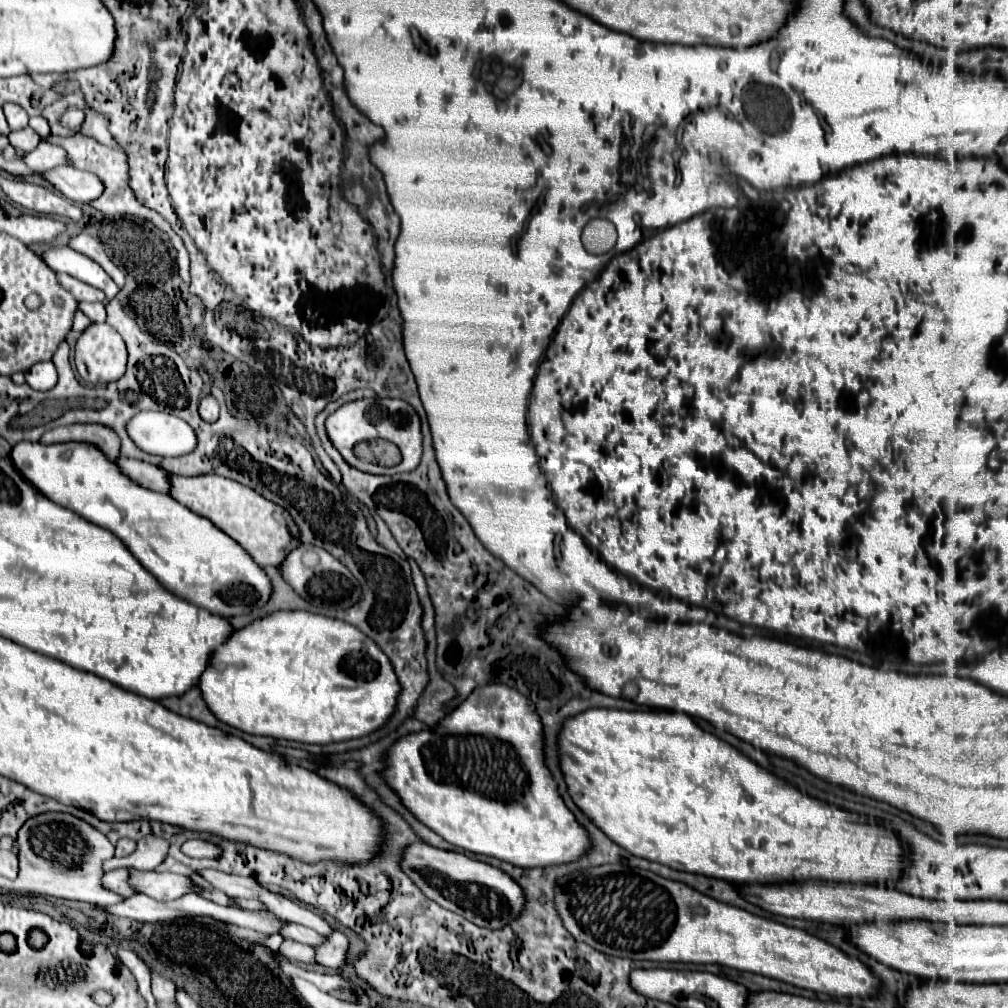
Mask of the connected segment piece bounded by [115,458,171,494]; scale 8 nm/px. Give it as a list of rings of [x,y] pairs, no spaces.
[[[117,458],[115,462],[123,474],[133,478],[141,486],[145,486],[153,492],[165,492],[165,494],[169,492],[169,486],[171,486],[169,474],[165,470],[161,470],[159,466],[141,462],[141,460],[131,460],[131,458]]]

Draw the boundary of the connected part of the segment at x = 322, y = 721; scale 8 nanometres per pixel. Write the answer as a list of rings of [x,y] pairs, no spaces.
[[[305,610],[273,612],[263,620],[235,630],[233,638],[219,646],[199,680],[211,712],[225,724],[247,734],[273,736],[305,744],[329,744],[363,738],[389,722],[397,708],[401,684],[387,654],[355,626],[311,614]]]

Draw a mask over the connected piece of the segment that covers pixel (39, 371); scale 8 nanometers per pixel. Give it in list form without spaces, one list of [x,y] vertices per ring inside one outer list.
[[[39,362],[25,374],[27,384],[34,390],[47,391],[53,388],[58,380],[58,375],[53,362]]]

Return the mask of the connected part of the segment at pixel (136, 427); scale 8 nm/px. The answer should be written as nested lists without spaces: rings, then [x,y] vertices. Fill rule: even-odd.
[[[139,412],[127,424],[133,442],[149,454],[183,456],[197,448],[195,430],[167,412]]]

